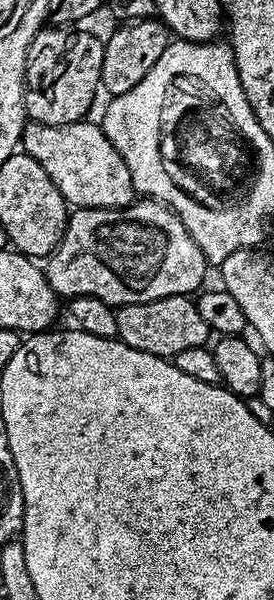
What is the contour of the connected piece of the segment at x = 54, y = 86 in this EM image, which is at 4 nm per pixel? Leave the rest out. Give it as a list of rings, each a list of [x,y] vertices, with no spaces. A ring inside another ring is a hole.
[[[43,28],[30,45],[30,61],[26,64],[26,116],[39,126],[63,126],[81,122],[87,117],[94,97],[100,94],[104,42],[94,34],[77,34],[74,28]]]

